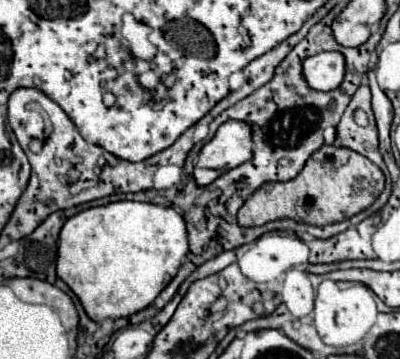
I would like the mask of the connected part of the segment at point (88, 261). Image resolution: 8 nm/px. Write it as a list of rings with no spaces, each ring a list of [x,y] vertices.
[[[120,200],[106,206],[94,206],[82,210],[66,220],[58,238],[56,274],[78,296],[88,318],[100,324],[106,318],[112,320],[128,318],[148,308],[176,276],[186,254],[188,254],[188,234],[186,234],[186,224],[182,220],[182,214],[178,214],[172,208],[164,208],[148,202]]]

